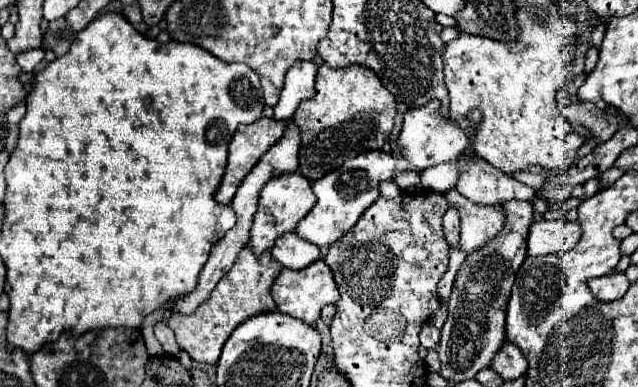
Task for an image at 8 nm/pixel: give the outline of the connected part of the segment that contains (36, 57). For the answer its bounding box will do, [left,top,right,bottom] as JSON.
[16,49,44,71]

